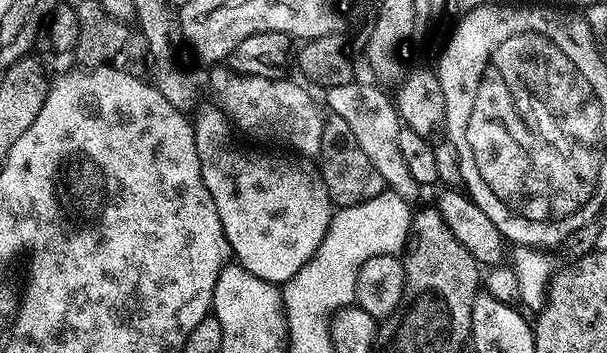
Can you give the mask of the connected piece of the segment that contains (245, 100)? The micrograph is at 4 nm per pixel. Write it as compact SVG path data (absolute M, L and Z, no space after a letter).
M227 64L212 65L210 70L211 90L216 98L214 101L230 118L236 131L244 130L255 138L272 138L275 142L288 142L296 150L296 155L318 155L325 114L321 106L319 111L318 104L311 99L312 91L306 85L298 86L295 82L275 78L279 76L240 74Z

